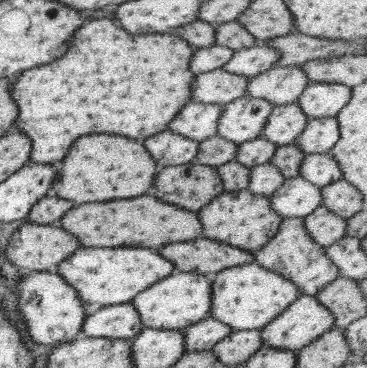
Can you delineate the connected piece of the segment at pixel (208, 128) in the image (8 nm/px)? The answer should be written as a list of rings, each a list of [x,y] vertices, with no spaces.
[[[190,101],[174,116],[167,129],[198,143],[217,135],[223,105]]]

